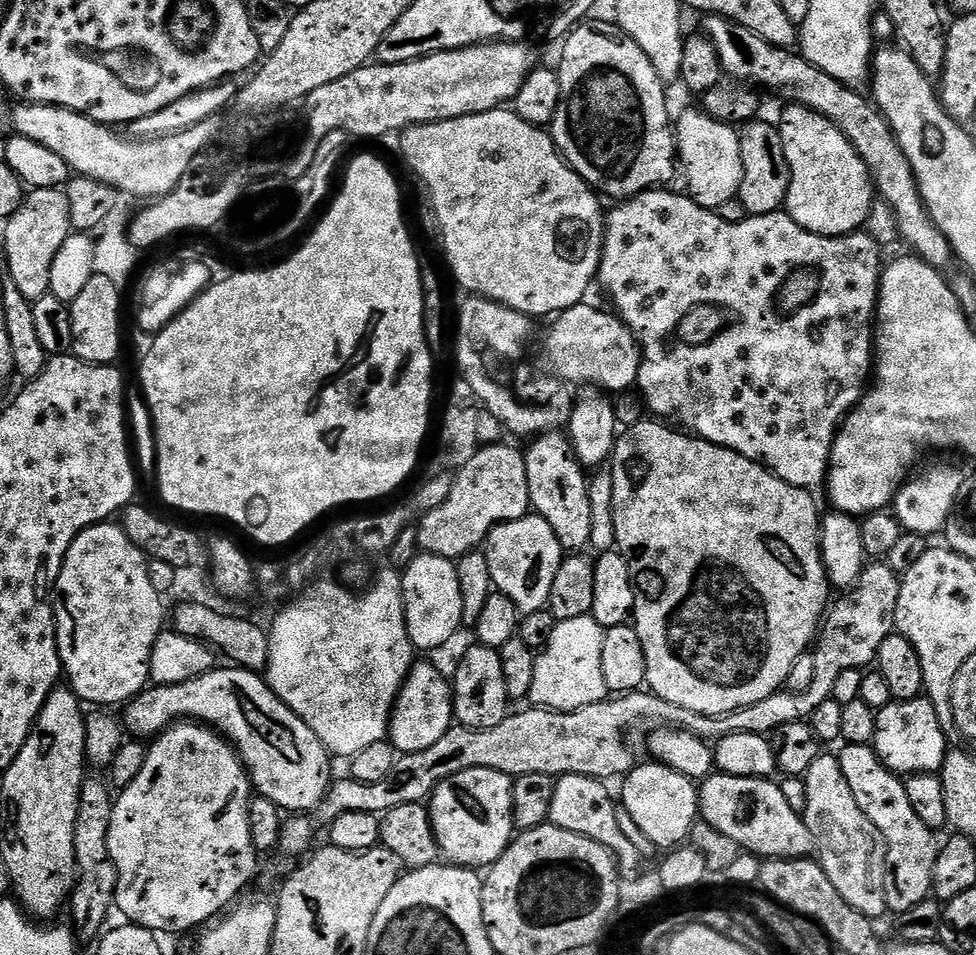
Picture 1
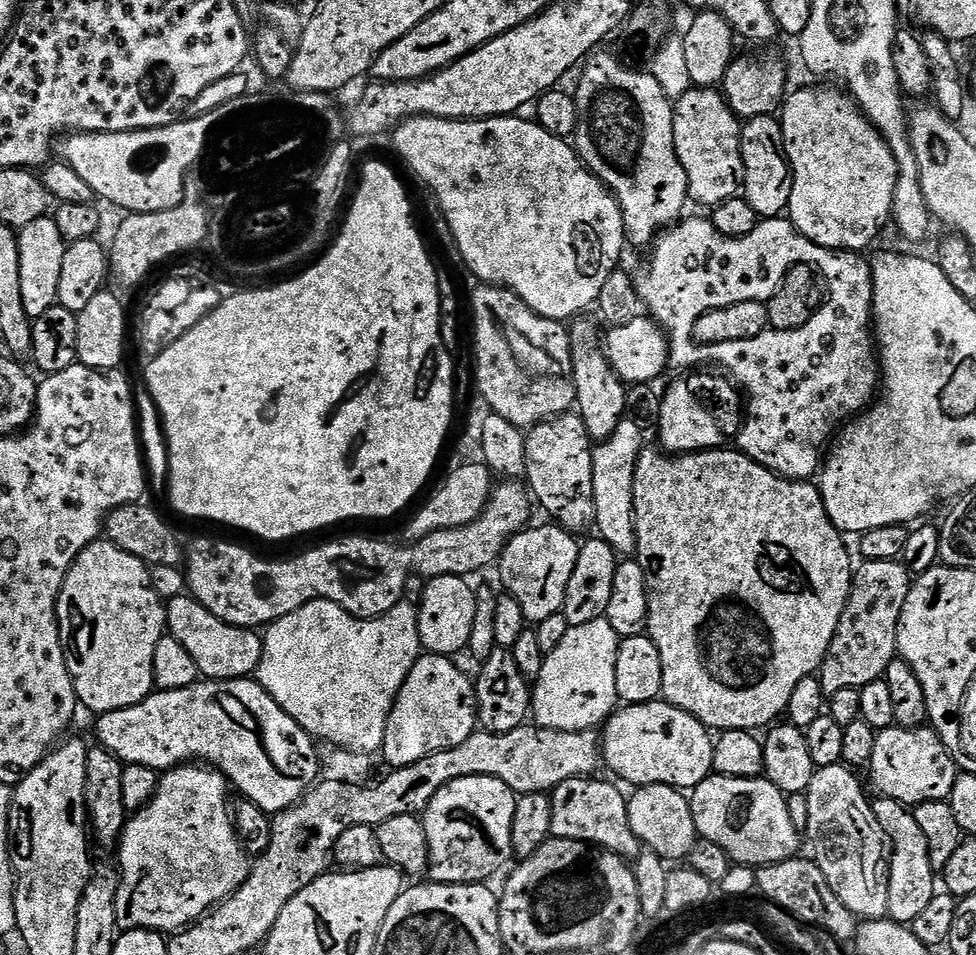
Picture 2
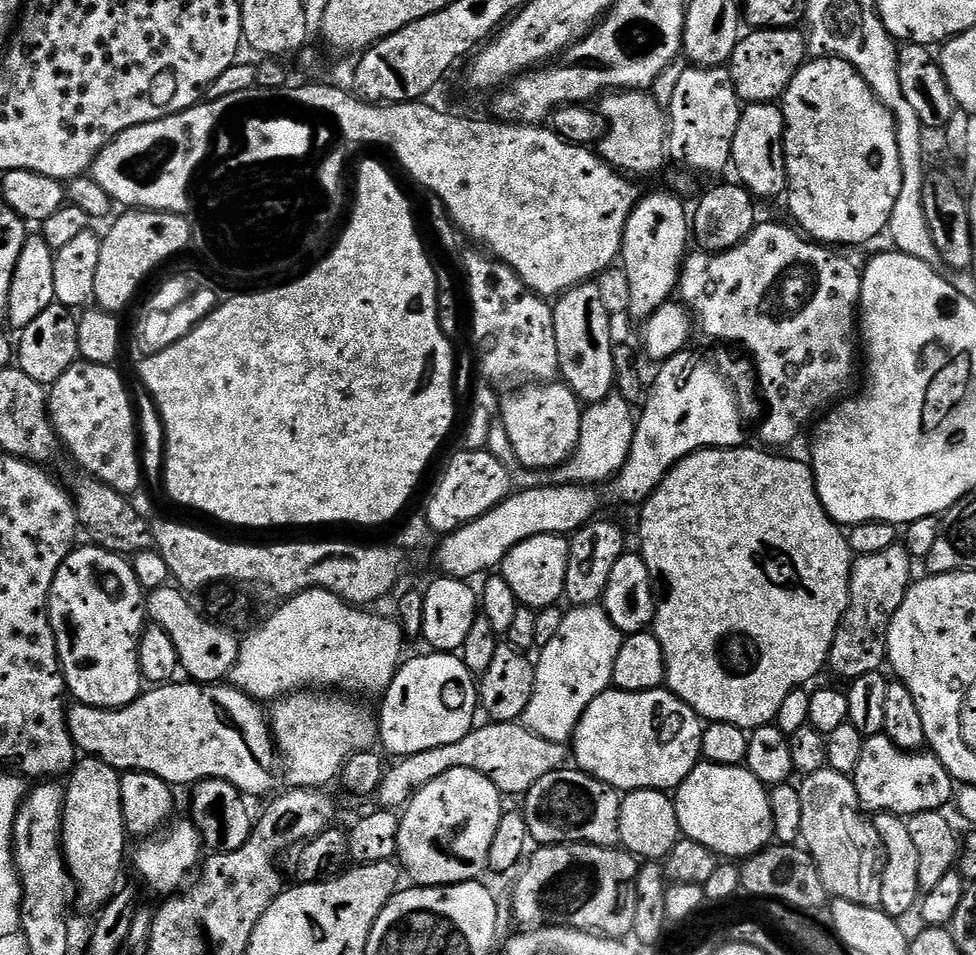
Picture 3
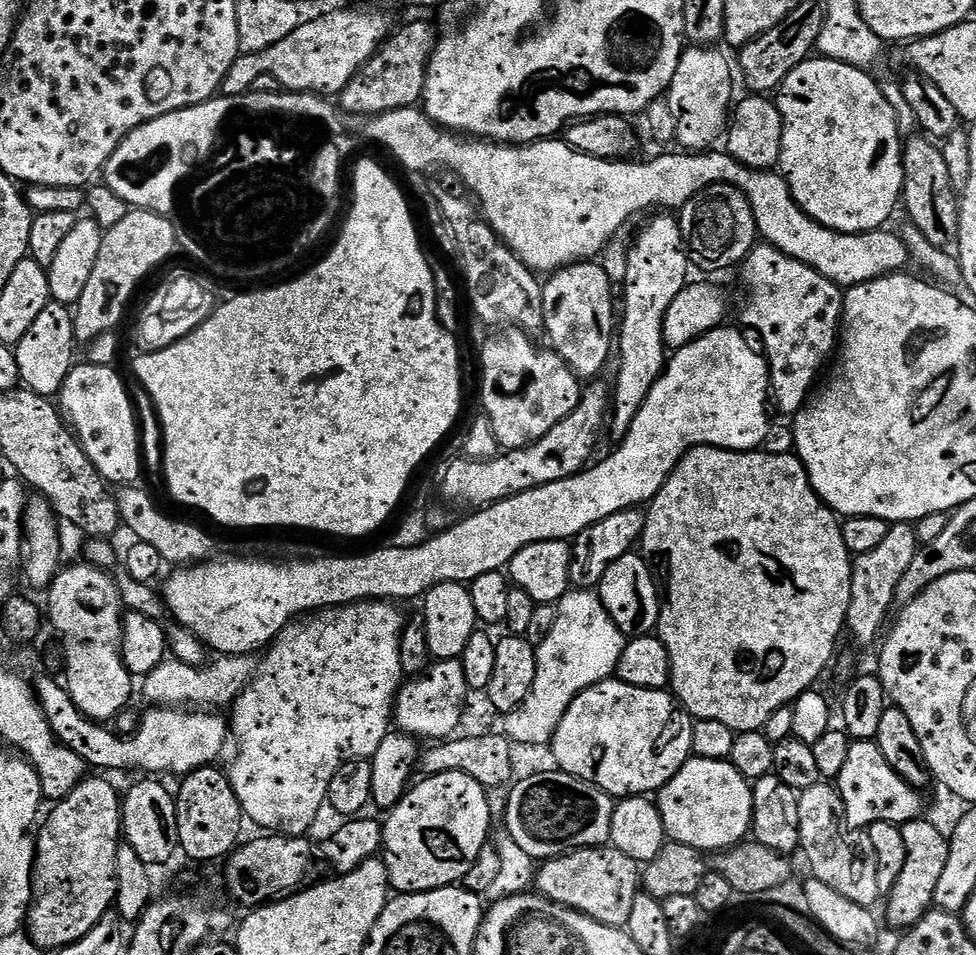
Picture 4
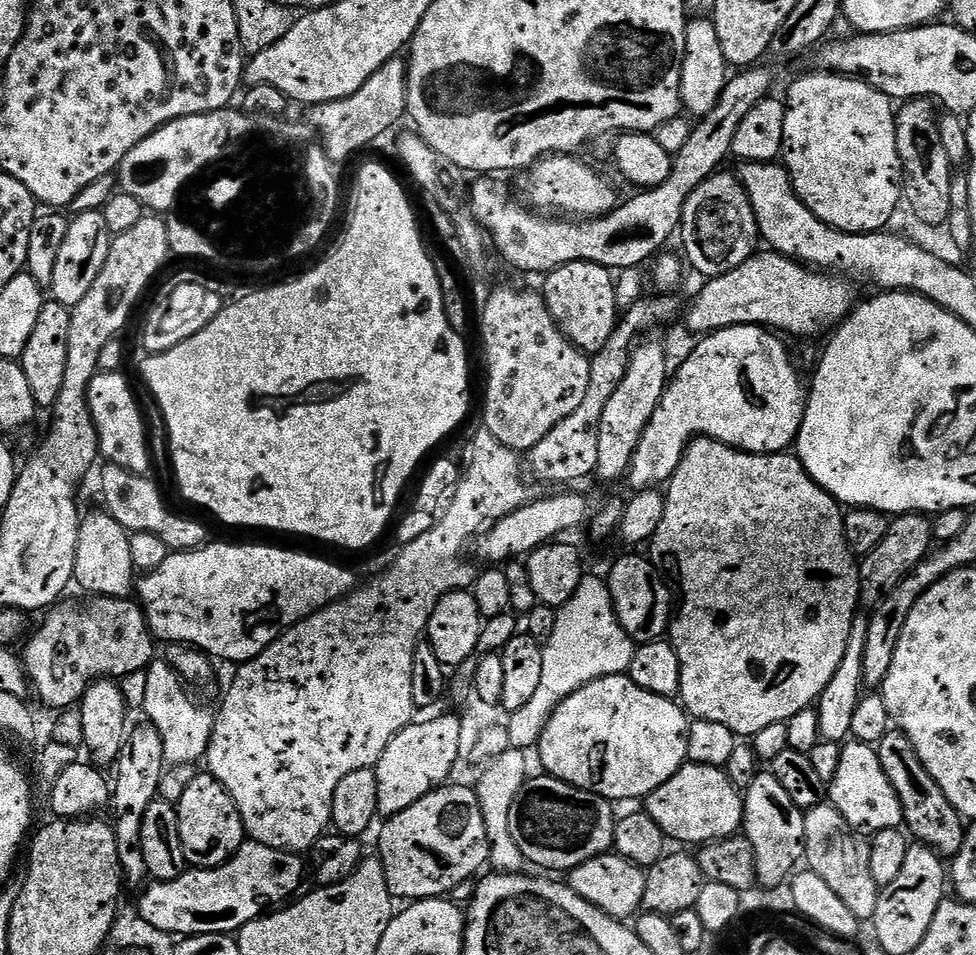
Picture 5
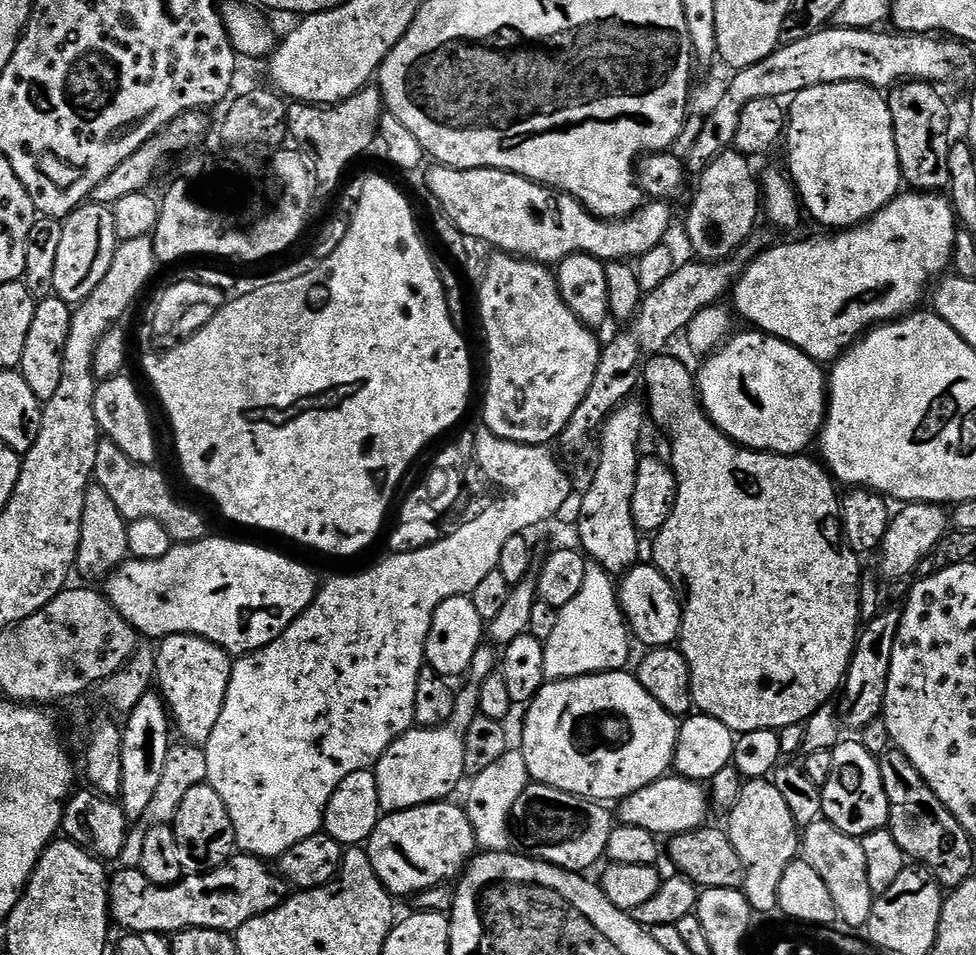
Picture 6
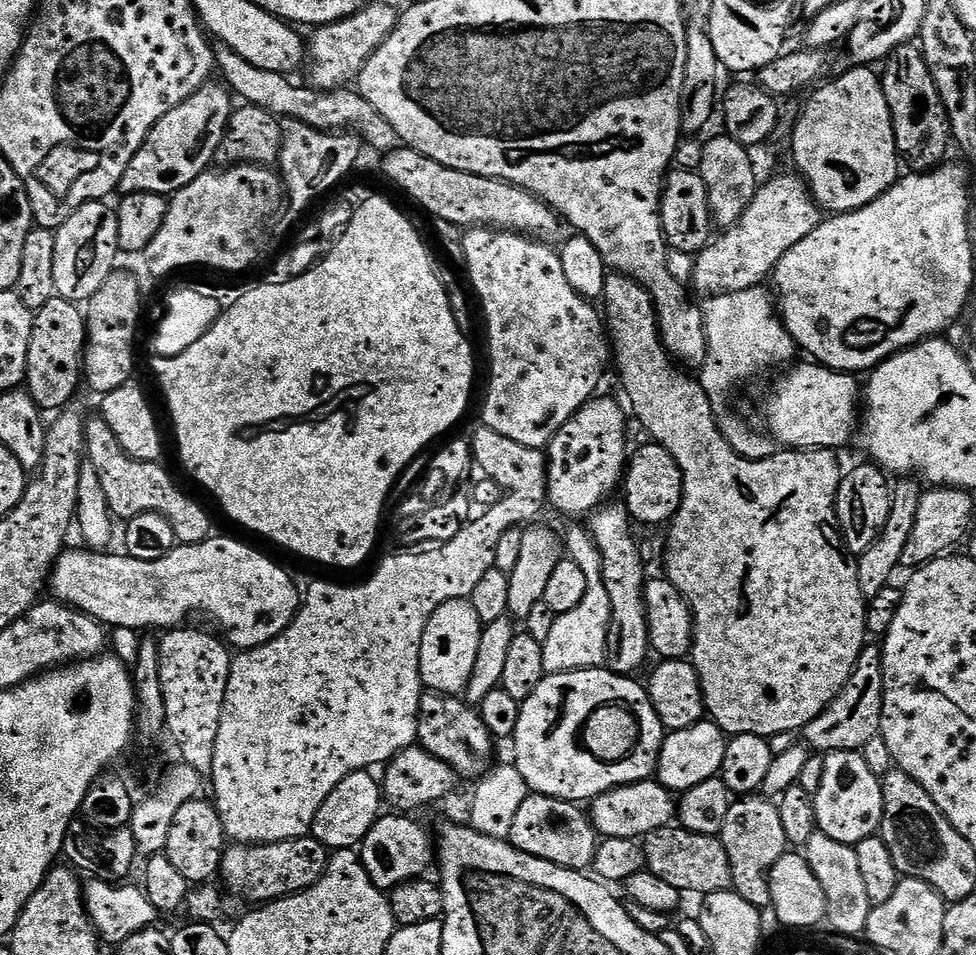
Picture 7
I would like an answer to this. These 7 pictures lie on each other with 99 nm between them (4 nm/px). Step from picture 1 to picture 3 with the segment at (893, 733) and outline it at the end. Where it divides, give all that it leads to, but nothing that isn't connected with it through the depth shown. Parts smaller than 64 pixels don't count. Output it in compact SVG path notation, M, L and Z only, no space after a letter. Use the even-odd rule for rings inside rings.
M886 735L870 736L862 746L856 771L851 775L860 799L861 809L868 814L893 812L909 817L916 812L939 812L954 800L954 781L942 762L931 751L904 752Z

